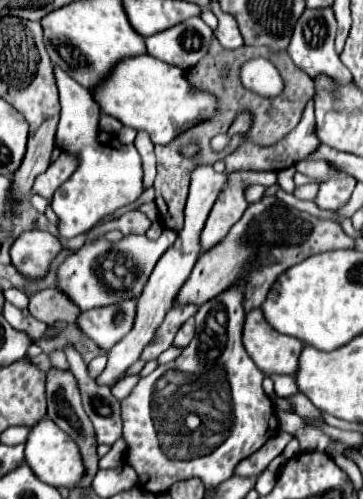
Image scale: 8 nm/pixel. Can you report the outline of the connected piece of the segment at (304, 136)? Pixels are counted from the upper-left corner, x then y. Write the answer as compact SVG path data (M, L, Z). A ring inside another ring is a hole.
M308 100L298 126L290 134L286 134L280 142L276 142L272 146L258 146L258 144L244 140L230 156L224 158L224 162L226 162L228 172L236 172L236 170L272 170L272 172L278 172L278 170L284 170L284 168L294 166L296 162L304 160L304 158L308 158L312 152L318 150L318 146L320 146L320 142L318 142L318 136L314 134L314 100Z

